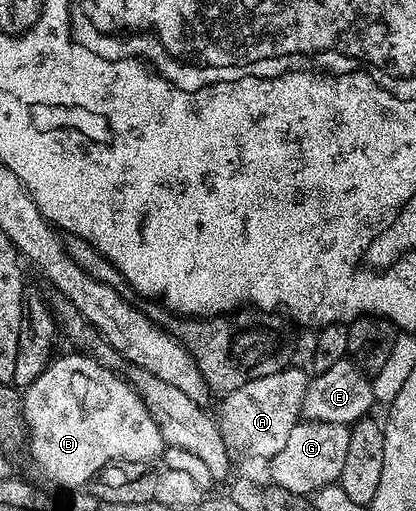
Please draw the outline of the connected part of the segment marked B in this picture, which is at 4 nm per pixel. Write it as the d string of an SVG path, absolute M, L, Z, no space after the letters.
M71 350L67 356L55 355L51 359L50 365L36 377L31 384L25 385L24 391L21 393L22 414L26 423L26 431L28 433L28 449L30 448L30 456L34 459L34 464L51 480L54 484L59 484L67 490L81 489L83 486L89 485L90 479L104 466L113 464L115 460L148 460L157 461L164 451L164 443L161 438L160 430L157 428L156 422L149 413L148 406L141 400L140 394L136 388L130 384L125 375L117 376L113 367L106 367L100 361L94 359L90 354L82 350Z

